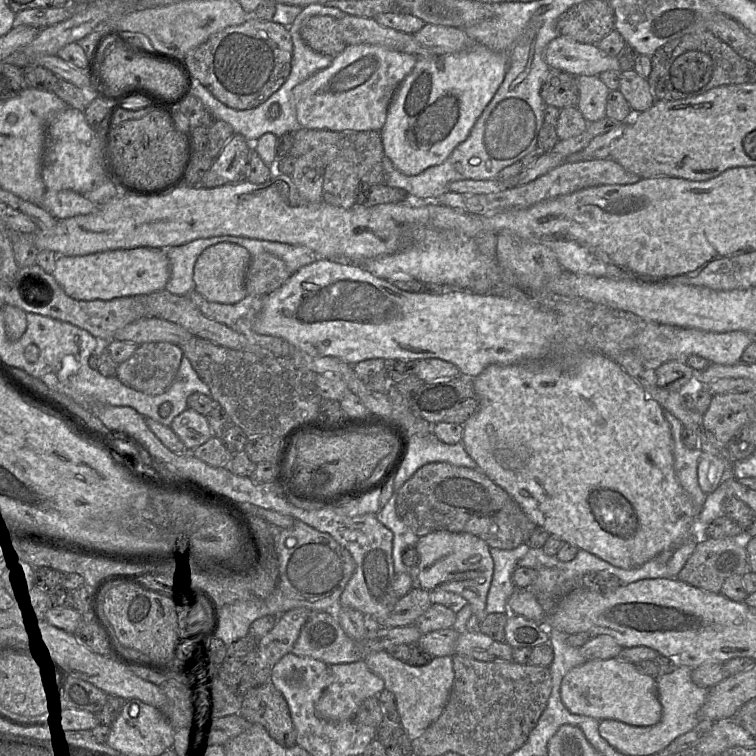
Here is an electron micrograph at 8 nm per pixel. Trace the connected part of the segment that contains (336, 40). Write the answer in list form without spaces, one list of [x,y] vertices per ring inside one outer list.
[[[313,16],[300,29],[301,38],[314,51],[337,57],[347,46],[338,19],[332,16]]]

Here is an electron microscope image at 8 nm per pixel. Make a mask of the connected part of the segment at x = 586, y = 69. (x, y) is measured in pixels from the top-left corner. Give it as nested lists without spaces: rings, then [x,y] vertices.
[[[558,36],[548,44],[545,60],[550,68],[574,76],[598,76],[607,70],[621,72],[616,56],[606,54],[597,45],[580,43],[566,36]]]

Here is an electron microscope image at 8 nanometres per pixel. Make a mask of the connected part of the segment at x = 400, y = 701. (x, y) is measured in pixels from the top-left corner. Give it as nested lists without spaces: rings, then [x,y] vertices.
[[[381,650],[368,654],[364,662],[384,681],[385,689],[393,693],[399,722],[410,740],[425,731],[443,712],[453,685],[452,657],[433,657],[426,665],[413,666],[392,657],[387,650]]]

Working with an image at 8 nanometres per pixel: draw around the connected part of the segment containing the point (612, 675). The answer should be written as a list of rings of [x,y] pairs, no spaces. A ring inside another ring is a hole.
[[[618,658],[587,660],[574,667],[562,679],[560,696],[571,713],[598,721],[617,720],[635,727],[648,727],[656,725],[662,718],[655,678]]]

